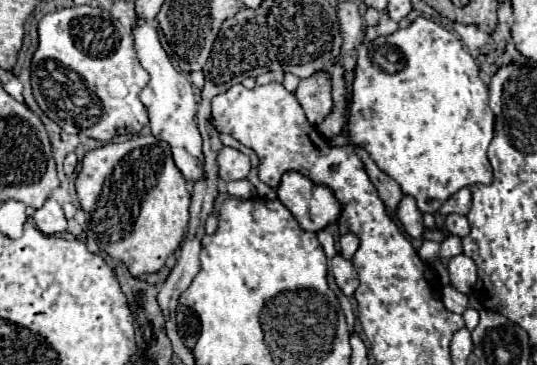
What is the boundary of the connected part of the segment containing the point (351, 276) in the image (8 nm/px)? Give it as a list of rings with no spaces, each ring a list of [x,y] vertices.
[[[337,254],[335,258],[331,258],[329,270],[333,272],[335,282],[337,282],[337,286],[341,288],[341,292],[351,298],[353,292],[357,290],[357,286],[359,286],[359,278],[357,278],[357,272],[355,272],[355,268],[353,268],[353,262],[343,260],[343,258]]]

